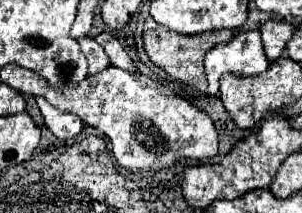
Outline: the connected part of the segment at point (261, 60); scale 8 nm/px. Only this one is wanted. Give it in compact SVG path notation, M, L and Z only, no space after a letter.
M241 31L227 45L215 47L205 55L207 73L207 95L215 97L219 93L219 79L227 73L237 77L261 75L269 67L263 53L263 41L259 31Z

